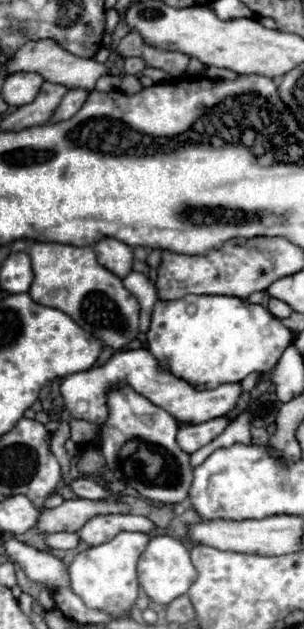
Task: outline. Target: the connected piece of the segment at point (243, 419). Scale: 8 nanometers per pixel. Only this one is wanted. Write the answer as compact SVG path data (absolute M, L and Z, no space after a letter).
M244 409L228 427L226 431L216 437L214 441L210 441L206 447L198 449L196 453L190 455L190 461L194 467L198 467L208 455L212 455L216 449L220 447L232 447L236 443L244 443L244 445L250 445L252 443L252 435L250 435L250 413L249 409Z

